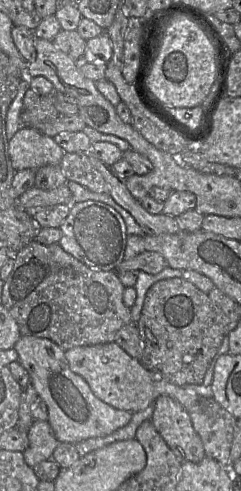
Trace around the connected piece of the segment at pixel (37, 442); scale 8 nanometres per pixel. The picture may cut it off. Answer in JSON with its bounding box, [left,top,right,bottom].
[23,420,59,467]

